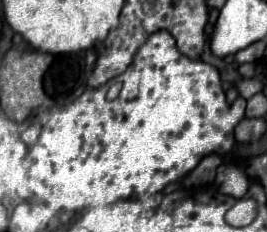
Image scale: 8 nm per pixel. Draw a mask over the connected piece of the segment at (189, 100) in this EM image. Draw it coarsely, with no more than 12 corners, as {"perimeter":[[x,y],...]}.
{"perimeter":[[153,33],[43,125],[55,211],[155,195],[225,155],[246,100]]}

